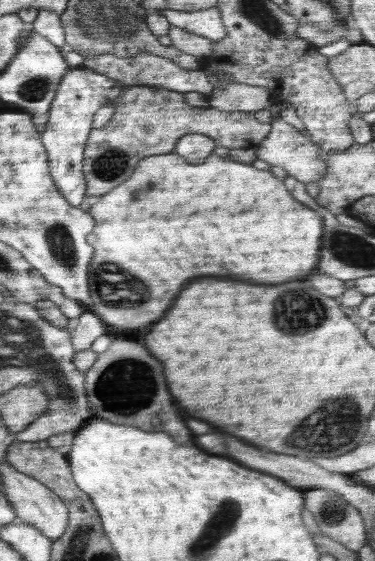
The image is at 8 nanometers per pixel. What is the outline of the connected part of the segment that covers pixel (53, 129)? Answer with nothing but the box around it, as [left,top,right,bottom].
[41,67,125,207]

